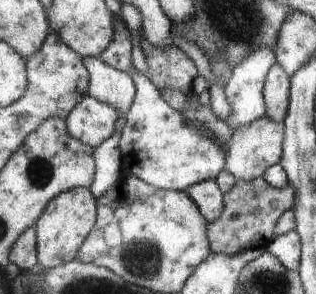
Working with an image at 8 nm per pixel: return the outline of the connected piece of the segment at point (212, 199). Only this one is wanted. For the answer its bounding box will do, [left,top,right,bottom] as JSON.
[186,180,224,222]

